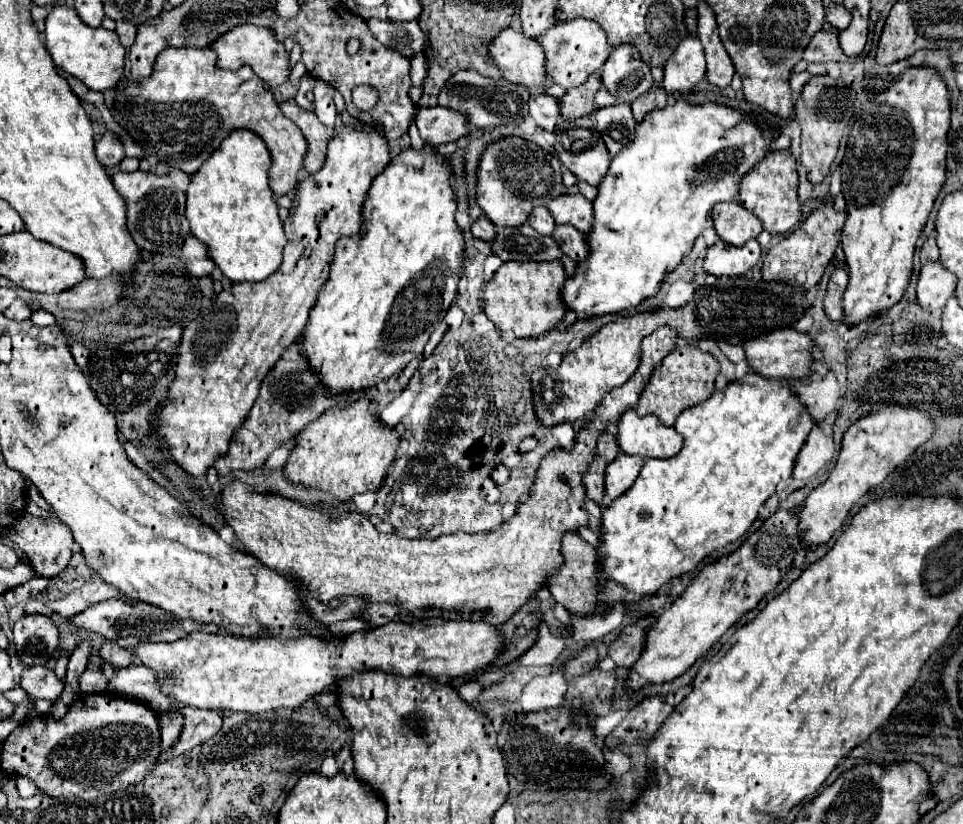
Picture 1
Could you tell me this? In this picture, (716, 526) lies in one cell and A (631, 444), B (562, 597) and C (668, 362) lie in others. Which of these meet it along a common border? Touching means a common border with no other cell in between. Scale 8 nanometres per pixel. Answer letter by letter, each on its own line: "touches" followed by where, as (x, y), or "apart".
A: touches (673, 455)
B: touches (599, 561)
C: touches (693, 405)

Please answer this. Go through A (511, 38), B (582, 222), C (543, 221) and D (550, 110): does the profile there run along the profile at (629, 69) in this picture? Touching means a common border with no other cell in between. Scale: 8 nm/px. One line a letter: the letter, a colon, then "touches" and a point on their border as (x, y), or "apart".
A: apart
B: apart
C: apart
D: apart

